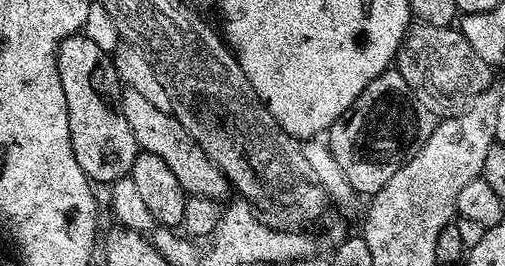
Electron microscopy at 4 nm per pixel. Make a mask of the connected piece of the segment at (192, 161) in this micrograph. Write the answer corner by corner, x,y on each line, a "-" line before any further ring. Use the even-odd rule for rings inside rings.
122,89
121,92
121,111
123,116
127,116
127,124
131,124
131,132
138,147
144,153
159,156
165,161
186,195
221,200
225,193
230,193
231,187
225,179
225,173
209,159
203,148
199,148
199,144
190,136
187,128
183,128
183,124
179,124
179,120
173,117
172,113
159,112
159,108
153,107
139,92
126,89

